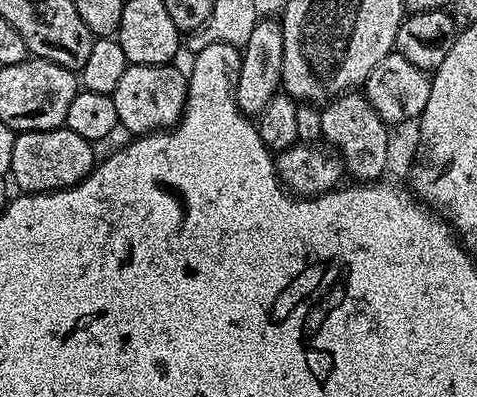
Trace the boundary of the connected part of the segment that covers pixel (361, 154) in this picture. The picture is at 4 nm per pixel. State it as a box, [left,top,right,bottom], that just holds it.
[321,91,389,182]

